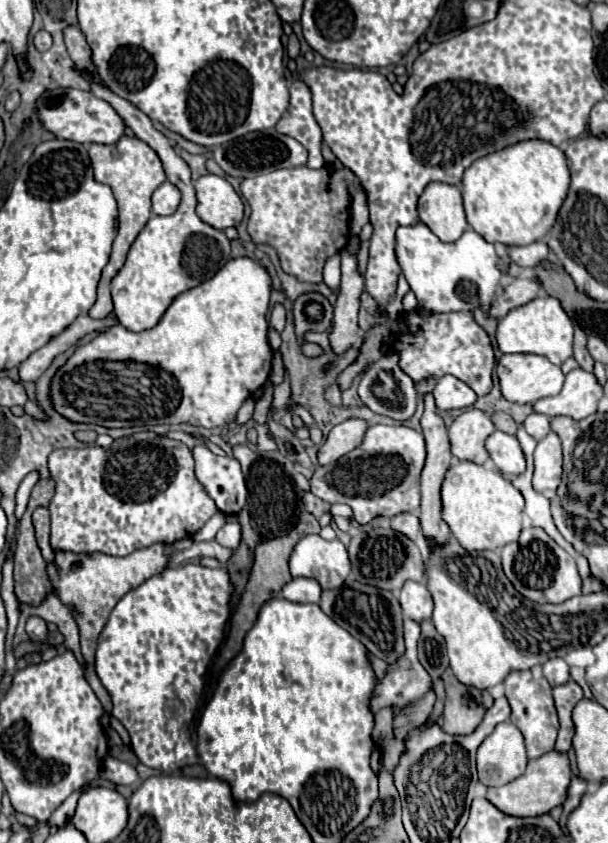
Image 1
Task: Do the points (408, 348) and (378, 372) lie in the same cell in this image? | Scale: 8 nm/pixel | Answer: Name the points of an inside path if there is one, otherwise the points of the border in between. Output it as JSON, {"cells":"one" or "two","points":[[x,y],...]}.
{"cells":"two","points":[[391,347],[395,348],[399,352],[399,365],[401,366],[401,369],[403,369],[405,373],[408,373],[413,378],[413,381],[416,384]]}

